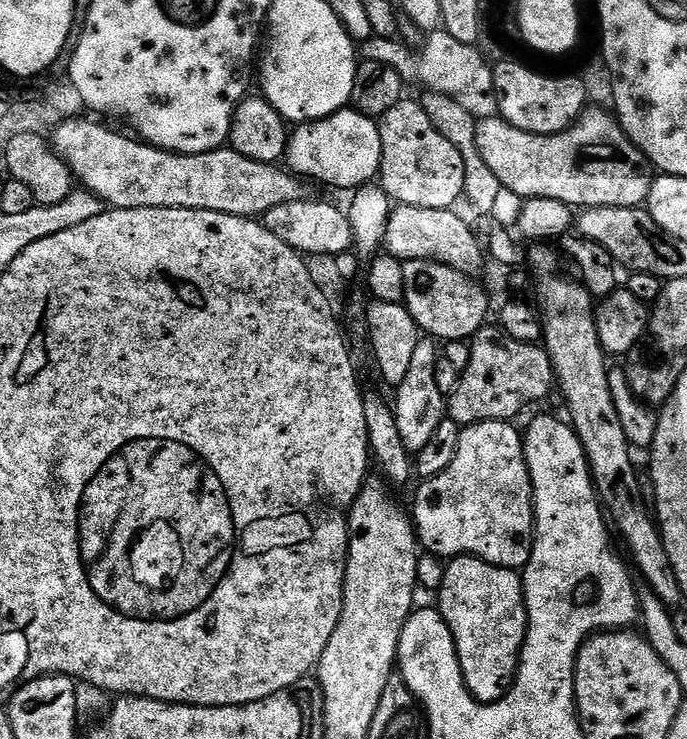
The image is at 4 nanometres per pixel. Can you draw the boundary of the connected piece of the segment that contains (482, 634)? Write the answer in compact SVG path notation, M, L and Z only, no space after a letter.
M458 556L447 561L446 567L443 569L443 576L438 581L440 587L440 604L438 604L438 611L441 618L444 620L446 626L449 628L449 634L452 635L453 644L456 647L456 658L459 660L460 678L463 685L468 689L469 695L473 700L477 701L492 701L500 696L502 692L502 685L505 683L506 674L504 678L504 631L508 628L508 623L512 620L512 611L516 608L516 599L522 596L521 581L518 579L517 573L512 573L513 569L508 566L501 566L499 564L488 564L485 560L478 560L475 556Z

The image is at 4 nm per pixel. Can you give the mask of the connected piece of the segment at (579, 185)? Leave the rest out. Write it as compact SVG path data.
M589 107L581 111L572 121L571 128L564 128L552 136L536 136L507 124L503 118L484 118L474 128L476 152L481 162L489 168L490 174L501 189L513 192L519 198L550 198L567 204L576 210L585 208L635 208L645 203L649 181L636 169L634 161L624 149L626 145L622 129L611 115L600 108Z

